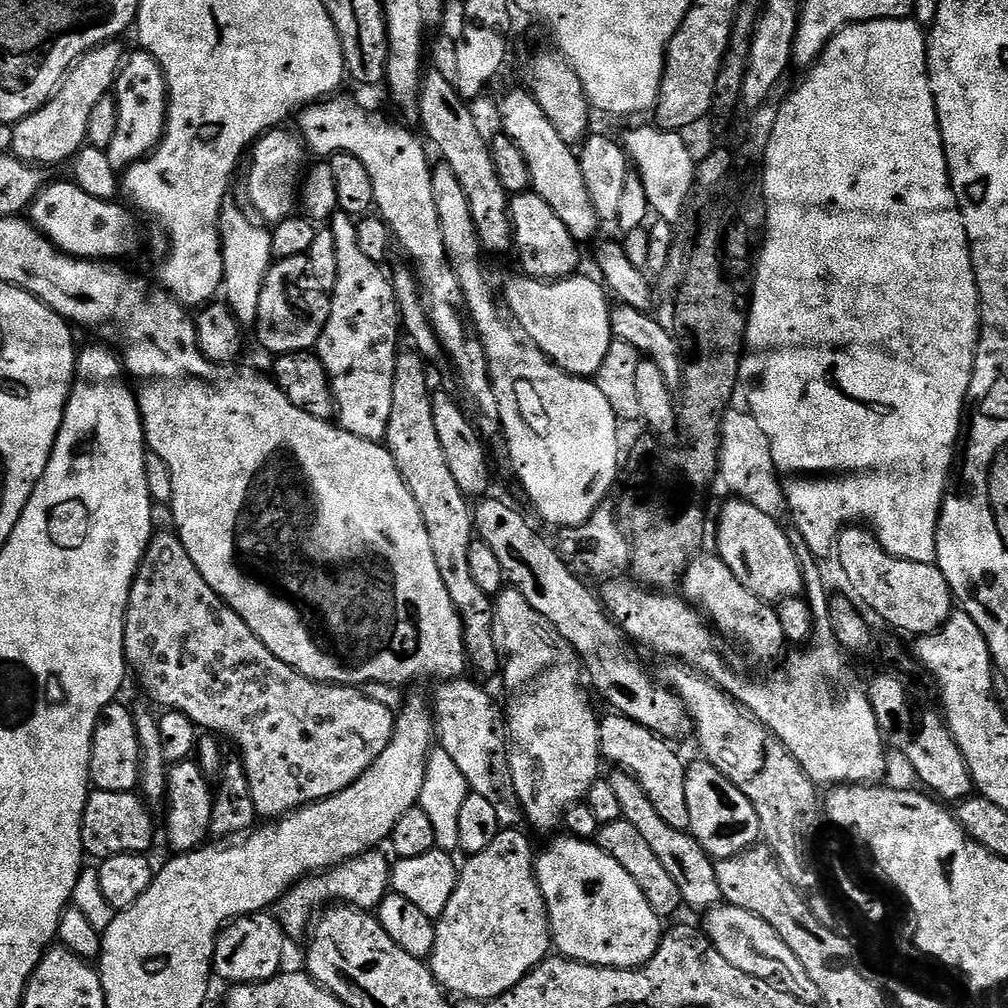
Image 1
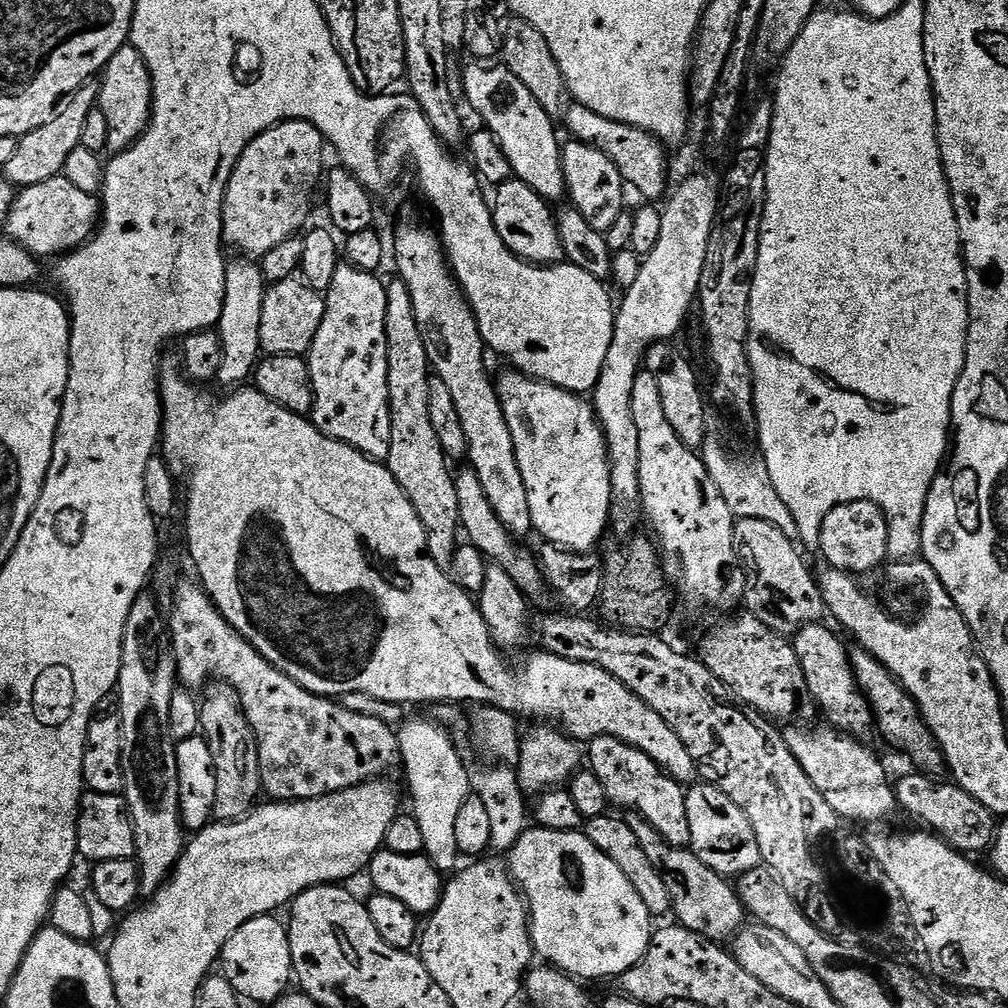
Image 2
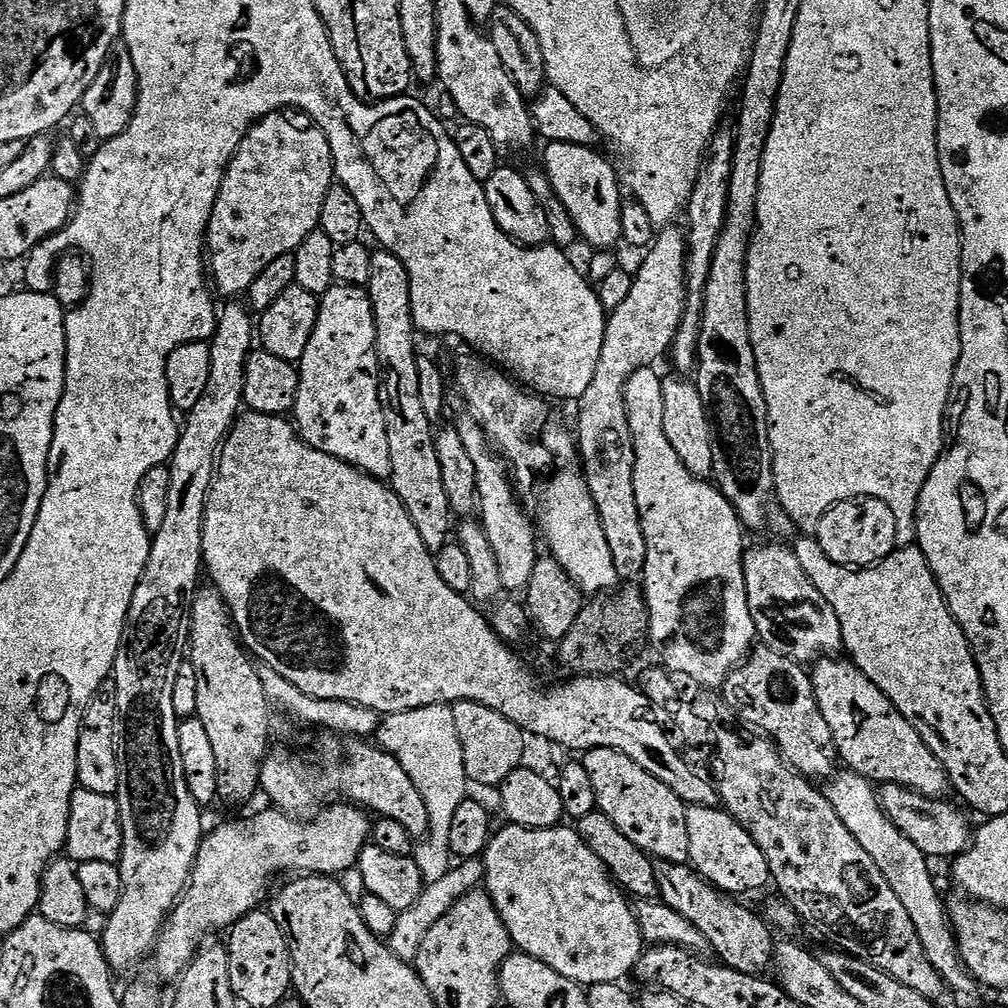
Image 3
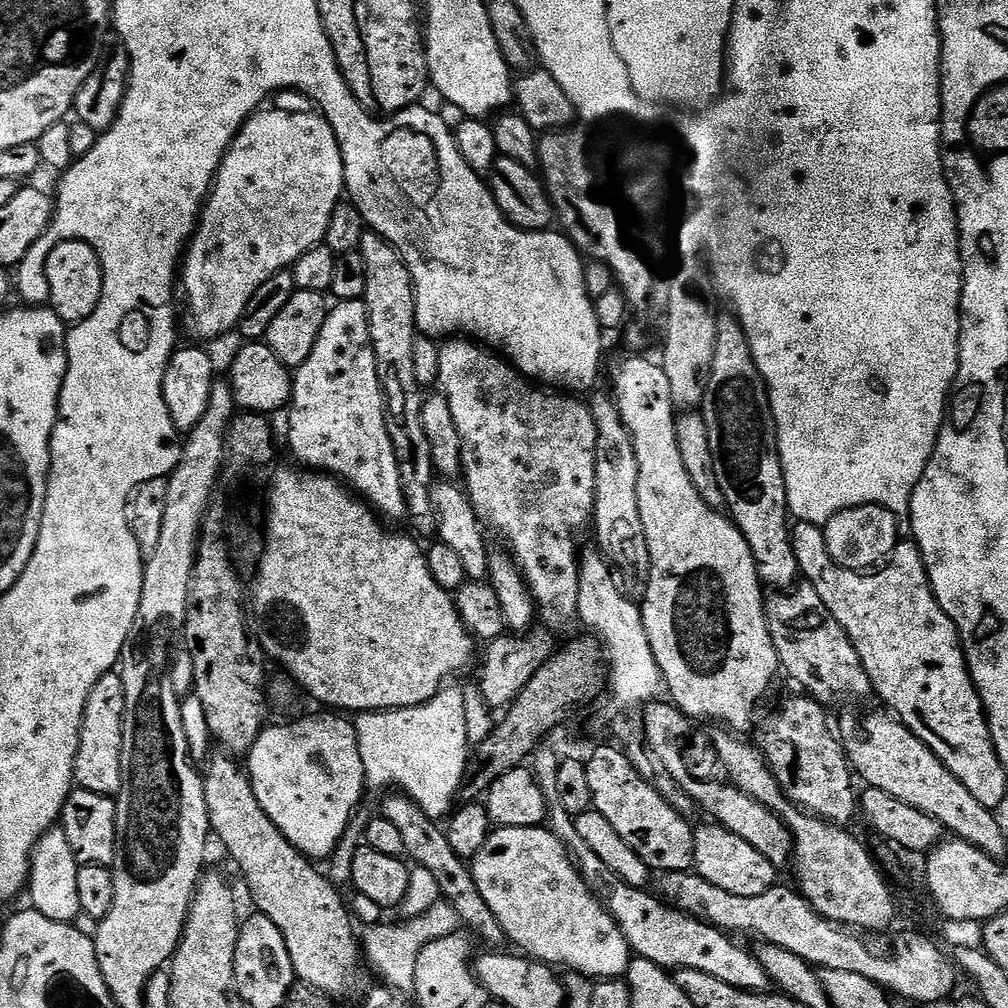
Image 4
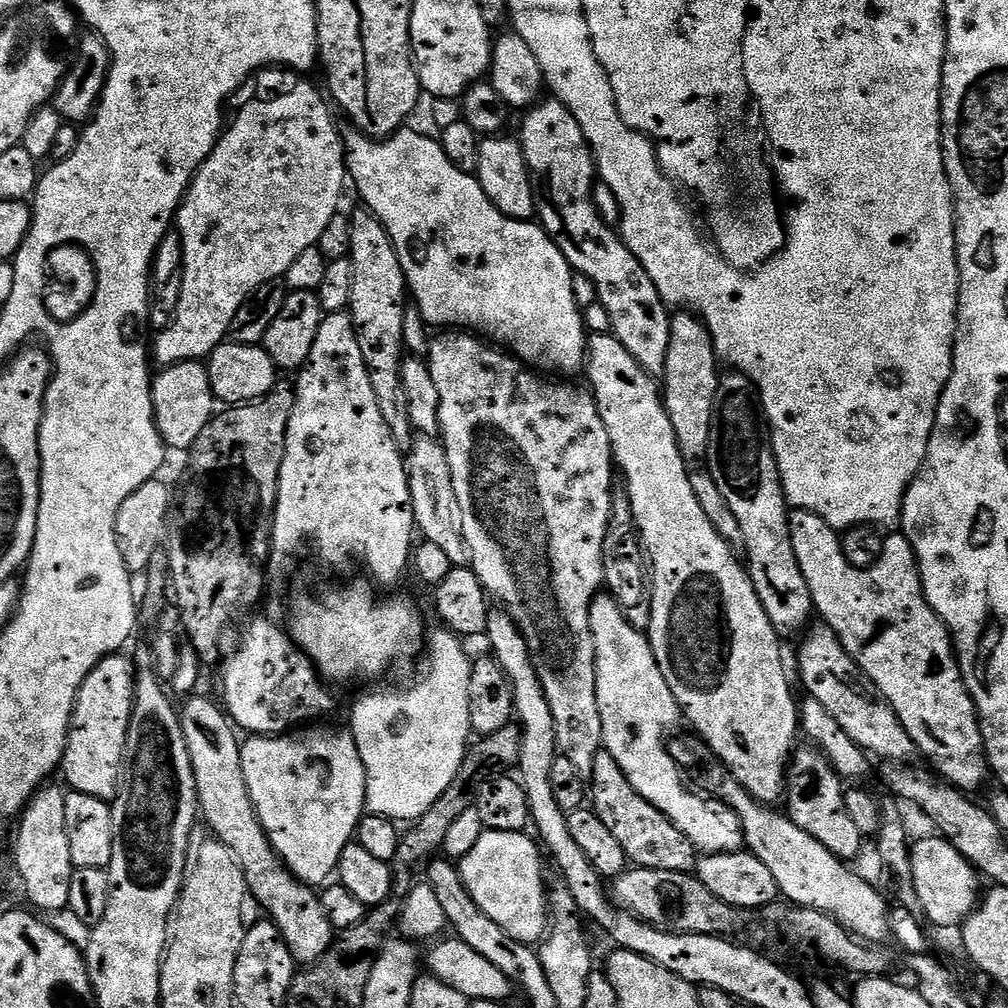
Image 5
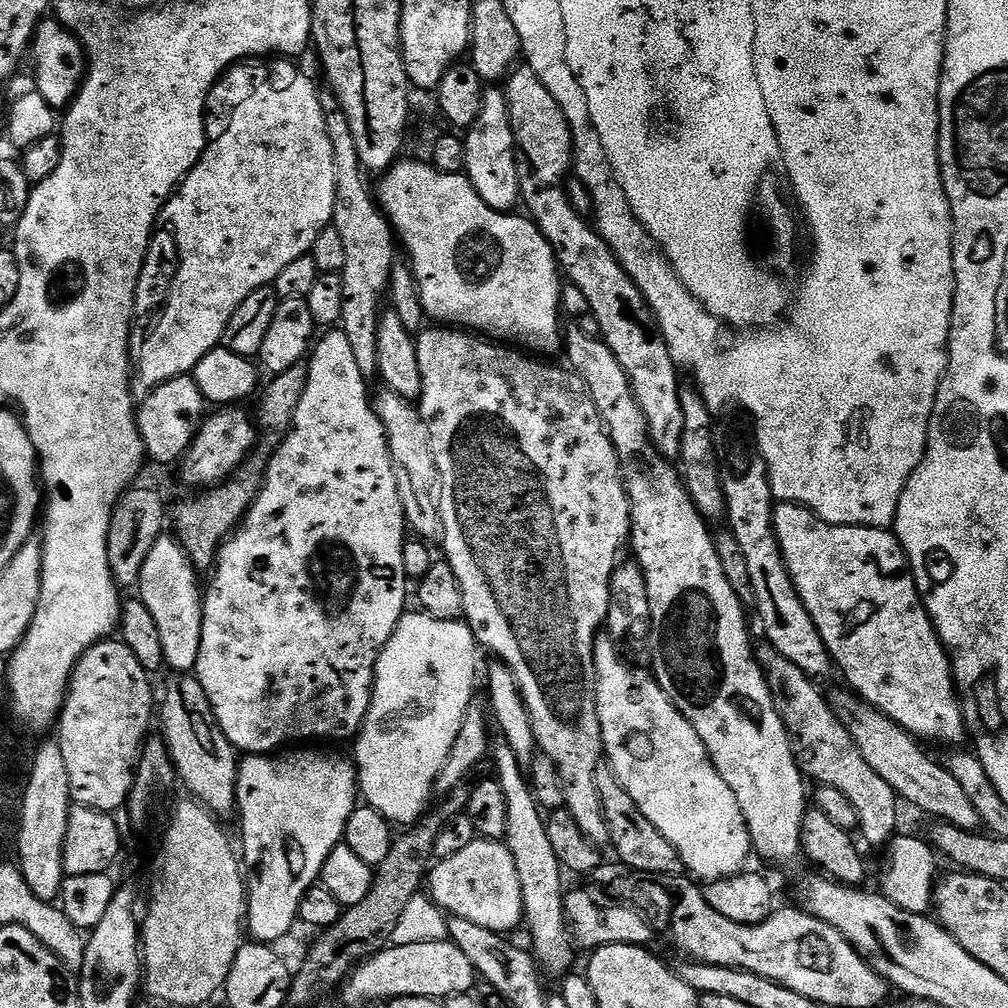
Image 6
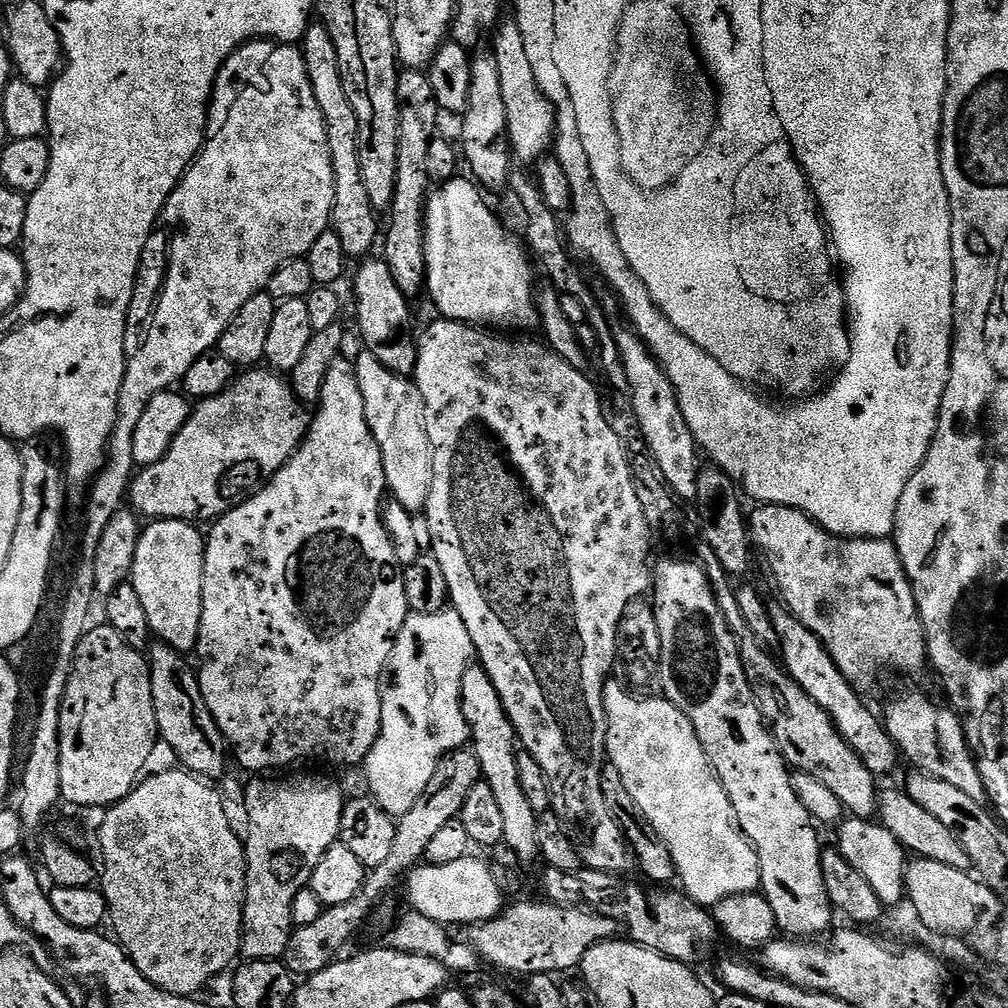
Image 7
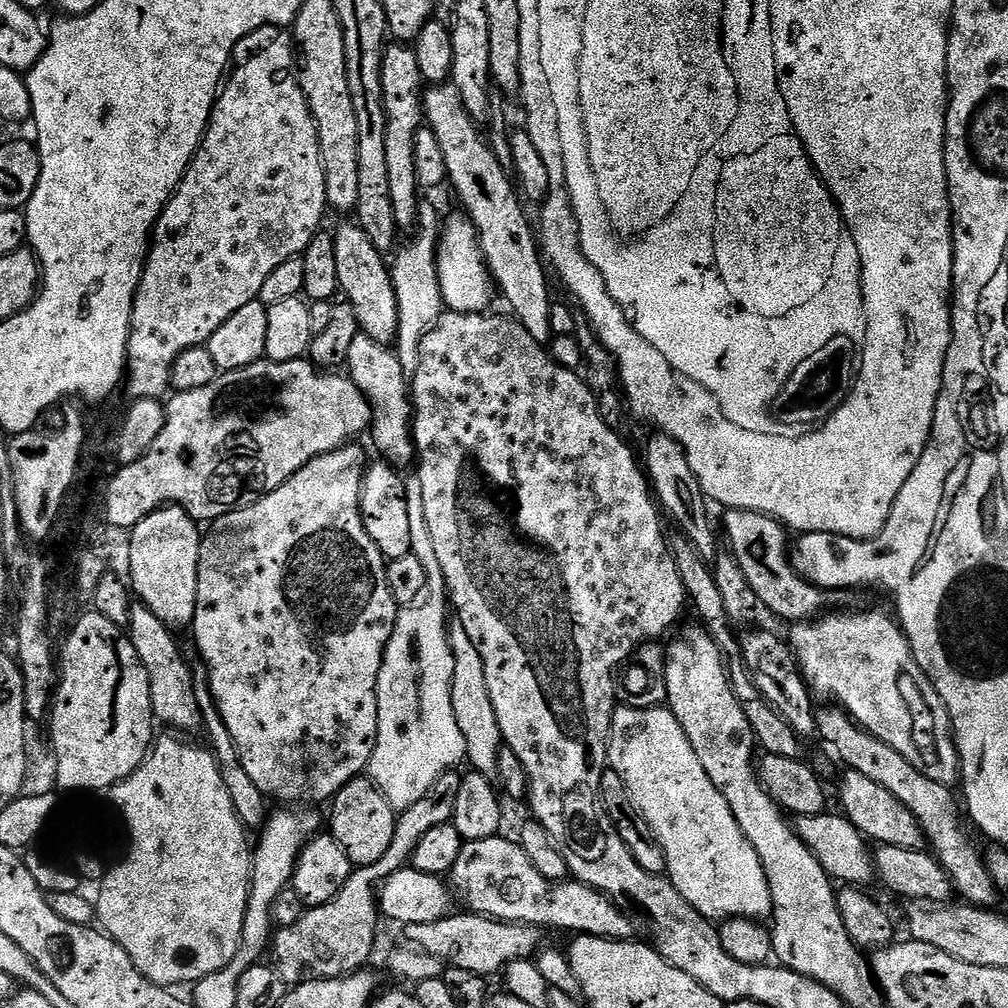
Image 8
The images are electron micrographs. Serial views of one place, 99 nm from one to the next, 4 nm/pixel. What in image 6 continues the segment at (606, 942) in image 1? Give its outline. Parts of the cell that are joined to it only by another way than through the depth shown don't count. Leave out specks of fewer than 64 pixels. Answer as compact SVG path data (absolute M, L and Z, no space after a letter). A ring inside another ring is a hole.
M477 838L458 854L440 860L430 872L430 895L432 901L445 913L461 920L469 920L478 926L486 926L486 930L501 934L512 934L524 920L524 899L522 898L522 882L518 880L518 866L514 854L508 849L507 843L498 840Z

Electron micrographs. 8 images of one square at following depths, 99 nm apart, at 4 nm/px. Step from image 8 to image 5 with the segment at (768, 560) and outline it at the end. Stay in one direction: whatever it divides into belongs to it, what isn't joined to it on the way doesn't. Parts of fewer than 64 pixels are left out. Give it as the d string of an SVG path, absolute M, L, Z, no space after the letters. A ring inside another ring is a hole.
M799 510L793 511L789 515L788 525L790 526L790 542L794 542L794 554L798 558L798 566L802 566L802 578L806 578L806 586L810 586L812 607L818 613L819 619L827 624L830 630L834 630L834 634L840 639L842 646L850 654L850 658L854 658L856 665L864 669L864 673L868 675L869 680L875 684L877 692L895 710L896 716L906 730L906 734L910 734L910 738L916 743L917 753L921 757L923 755L928 756L929 762L944 775L941 777L951 784L953 788L958 788L965 794L976 794L972 792L978 791L987 780L990 780L988 755L984 753L984 739L980 729L980 719L976 713L974 702L966 690L964 681L960 679L960 661L956 658L952 634L949 632L948 627L940 621L938 614L932 609L930 602L926 598L924 587L920 581L920 570L916 566L916 555L908 539L903 534L896 534L896 536L885 535L883 537L883 548L877 560L868 568L855 568L844 556L842 540L838 535L837 529L831 528L818 514Z

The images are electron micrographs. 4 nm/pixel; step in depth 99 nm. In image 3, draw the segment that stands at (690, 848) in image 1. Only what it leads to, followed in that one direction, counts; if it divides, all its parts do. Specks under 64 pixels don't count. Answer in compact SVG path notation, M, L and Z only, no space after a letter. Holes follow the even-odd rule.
M657 860L655 865L659 899L666 906L678 910L678 914L682 914L705 936L707 945L720 954L719 963L751 976L764 976L767 968L769 971L773 967L778 940L775 940L777 937L773 929L759 911L751 912L746 905L736 901L739 899L721 892L688 864Z

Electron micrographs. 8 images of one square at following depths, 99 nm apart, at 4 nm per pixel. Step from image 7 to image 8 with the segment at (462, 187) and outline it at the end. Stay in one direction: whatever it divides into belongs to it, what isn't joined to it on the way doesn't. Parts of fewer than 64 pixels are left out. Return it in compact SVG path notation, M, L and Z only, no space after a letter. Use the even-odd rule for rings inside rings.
M467 215L452 216L443 221L440 242L436 245L436 269L438 286L442 290L445 309L449 312L487 313L492 304L494 285L488 272L488 264L480 249L480 237Z

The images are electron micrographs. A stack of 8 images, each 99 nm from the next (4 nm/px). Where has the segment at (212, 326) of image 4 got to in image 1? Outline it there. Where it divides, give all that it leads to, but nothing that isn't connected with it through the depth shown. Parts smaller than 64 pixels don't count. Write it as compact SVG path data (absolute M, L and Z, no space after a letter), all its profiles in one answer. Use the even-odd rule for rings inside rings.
M269 130L256 141L248 164L248 200L251 211L265 225L271 226L293 215L298 208L298 193L306 172L306 149L297 133Z

